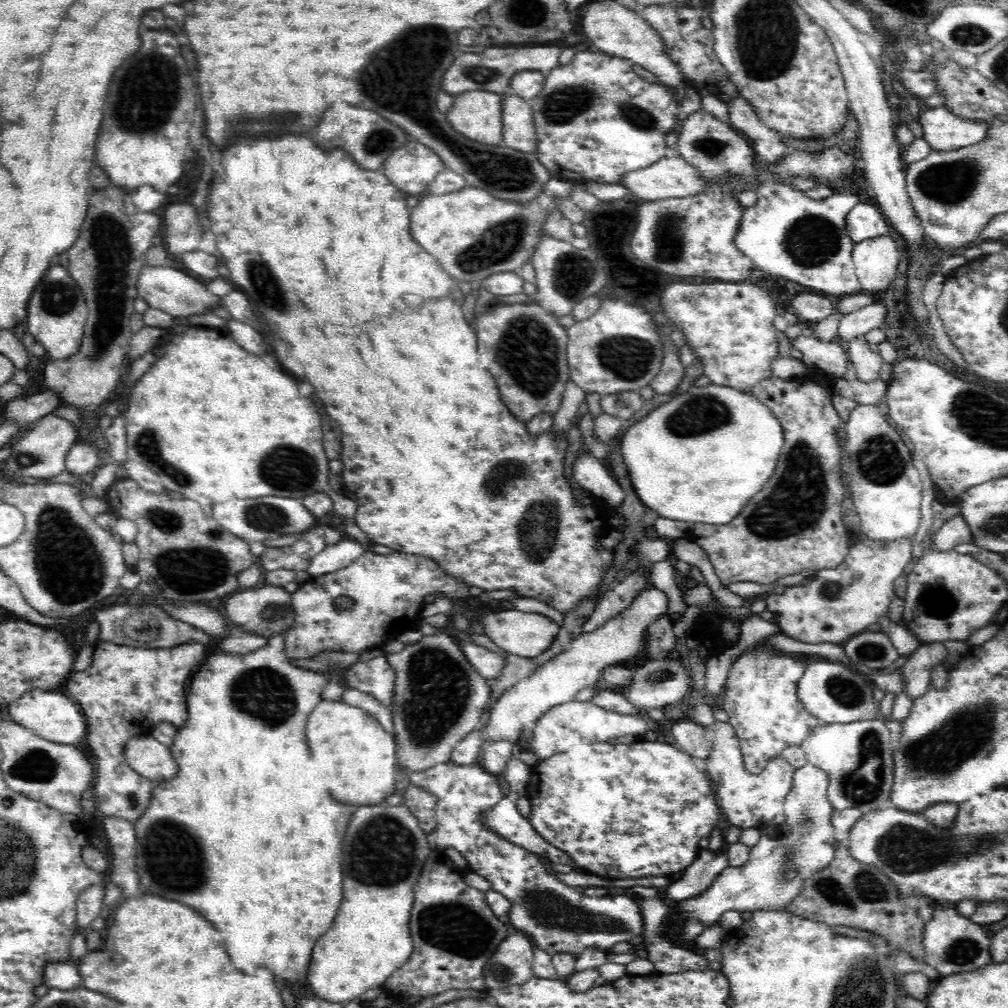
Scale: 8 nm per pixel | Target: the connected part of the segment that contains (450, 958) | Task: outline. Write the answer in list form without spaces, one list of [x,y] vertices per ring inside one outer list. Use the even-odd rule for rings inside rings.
[[[431,857],[425,863],[422,876],[413,888],[412,918],[410,934],[414,952],[408,961],[384,982],[382,988],[394,997],[434,996],[452,990],[480,990],[485,988],[487,962],[496,953],[500,942],[508,936],[506,924],[496,916],[486,902],[485,892],[464,883],[462,872],[454,865],[446,866],[442,860]]]

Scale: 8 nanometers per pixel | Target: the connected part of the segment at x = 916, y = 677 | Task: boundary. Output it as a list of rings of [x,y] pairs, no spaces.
[[[944,641],[929,642],[919,645],[902,664],[902,678],[904,681],[903,693],[911,699],[924,696],[932,684],[932,672],[938,664],[943,664],[943,659],[948,654]]]

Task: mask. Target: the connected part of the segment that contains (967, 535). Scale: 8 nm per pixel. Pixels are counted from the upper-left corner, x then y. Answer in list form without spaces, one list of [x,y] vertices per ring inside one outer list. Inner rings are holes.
[[[960,513],[944,522],[930,541],[932,551],[952,550],[958,543],[974,545],[970,525],[966,523],[966,519]]]

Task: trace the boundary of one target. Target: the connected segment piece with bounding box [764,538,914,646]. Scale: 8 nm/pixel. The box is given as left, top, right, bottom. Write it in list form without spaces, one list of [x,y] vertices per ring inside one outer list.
[[[900,538],[896,542],[883,540],[864,540],[850,547],[846,558],[838,566],[815,571],[812,582],[802,586],[796,585],[785,589],[783,594],[769,592],[764,596],[766,609],[775,612],[780,632],[802,642],[834,642],[832,646],[848,641],[854,635],[867,631],[870,624],[880,622],[888,614],[894,594],[894,581],[904,576],[904,567],[912,559],[912,542],[910,538]]]

